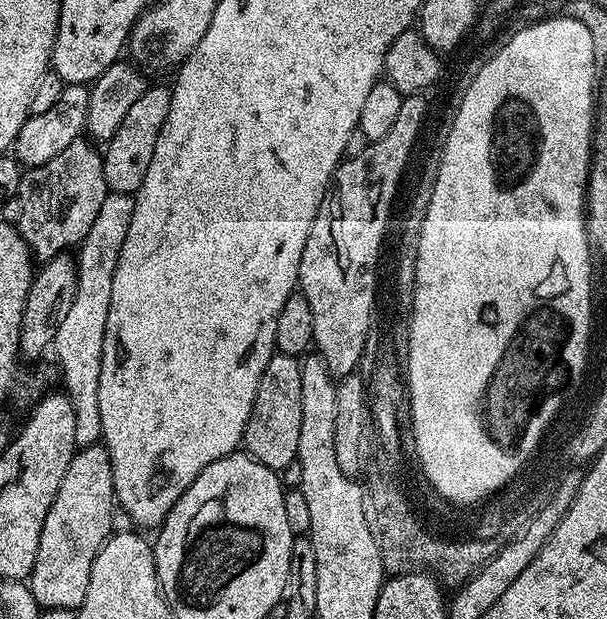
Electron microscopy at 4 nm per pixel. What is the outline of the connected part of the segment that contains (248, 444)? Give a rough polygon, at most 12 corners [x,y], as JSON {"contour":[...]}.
{"contour":[[297,356],[264,366],[242,435],[245,451],[281,470],[298,458]]}

